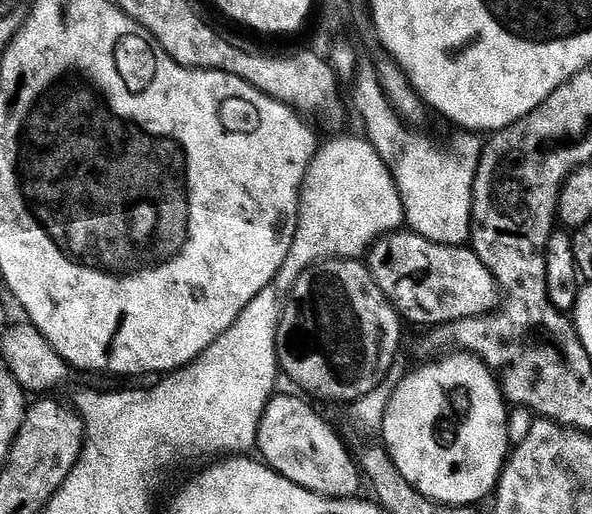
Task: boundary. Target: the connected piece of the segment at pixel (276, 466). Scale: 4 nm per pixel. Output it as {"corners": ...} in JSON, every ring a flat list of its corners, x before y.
{"corners":[[279,393,271,398,266,406,266,412,262,417,262,423,258,429,257,449,262,449,261,461,265,462,271,470,277,474,283,474,288,480,292,480,305,490,314,494,323,494,326,498,352,498,359,492,358,478,360,480,360,469,358,463,352,457,350,450,343,441,343,435,334,431,316,411,305,397,293,398,290,394]]}

